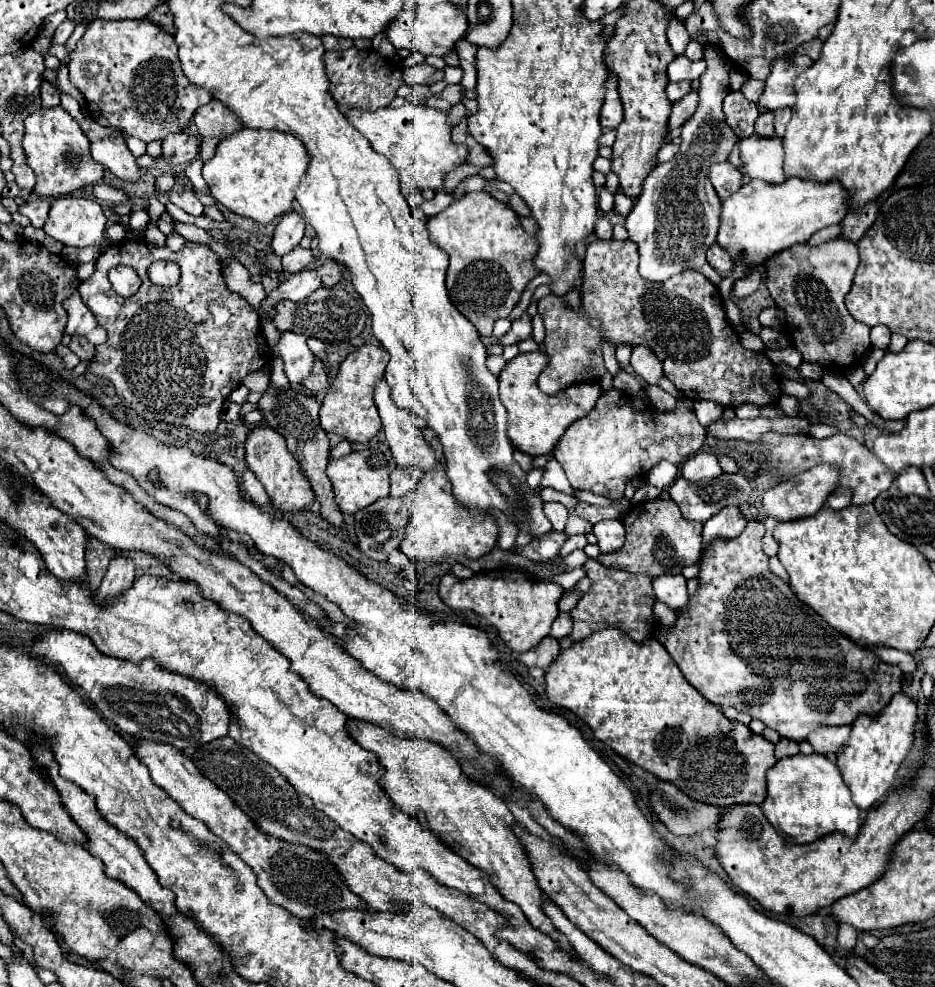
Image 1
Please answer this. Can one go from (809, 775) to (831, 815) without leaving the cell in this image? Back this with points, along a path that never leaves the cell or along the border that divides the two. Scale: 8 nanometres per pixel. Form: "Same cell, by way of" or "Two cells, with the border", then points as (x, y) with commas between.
Same cell, by way of (831, 791)

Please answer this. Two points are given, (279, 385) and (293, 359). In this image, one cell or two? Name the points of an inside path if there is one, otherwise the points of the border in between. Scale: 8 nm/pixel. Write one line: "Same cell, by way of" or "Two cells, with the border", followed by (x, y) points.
Two cells, with the border (273, 356), (280, 357), (280, 359), (284, 361), (284, 373), (286, 373), (288, 381), (290, 381), (290, 383), (293, 386)

